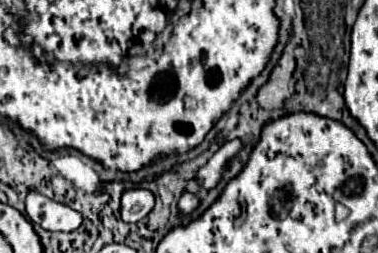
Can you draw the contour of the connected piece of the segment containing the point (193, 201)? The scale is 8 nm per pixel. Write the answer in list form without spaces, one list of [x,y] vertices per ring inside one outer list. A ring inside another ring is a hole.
[[[184,193],[180,199],[178,199],[178,211],[182,215],[190,215],[194,209],[198,209],[200,205],[200,197],[192,195],[192,193]]]

